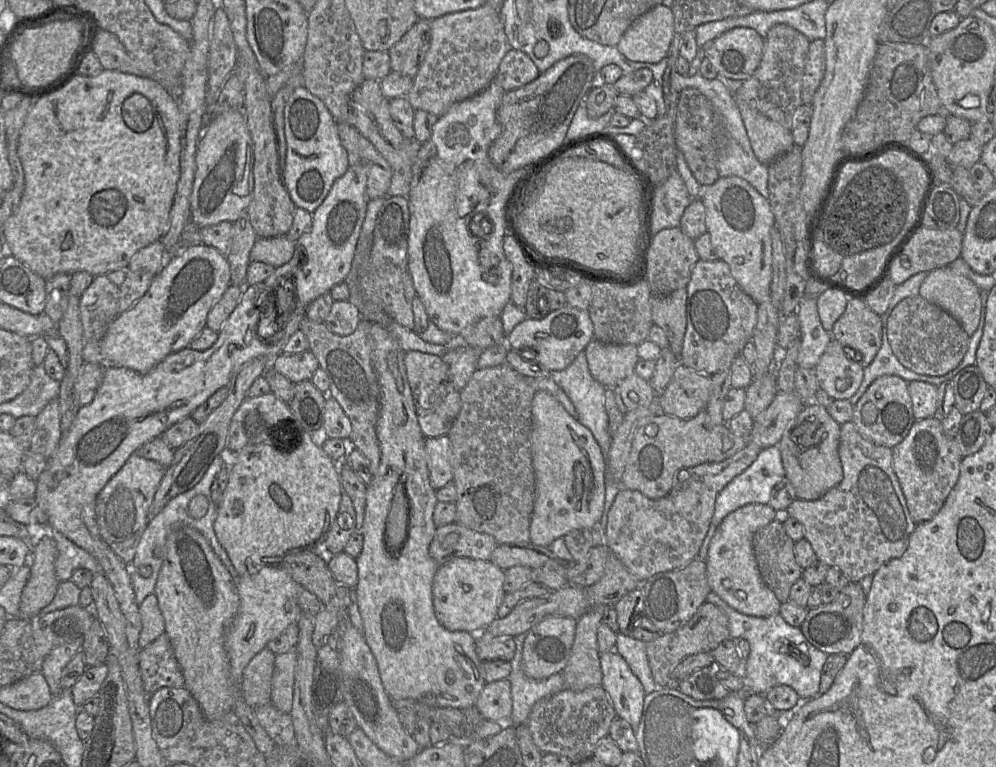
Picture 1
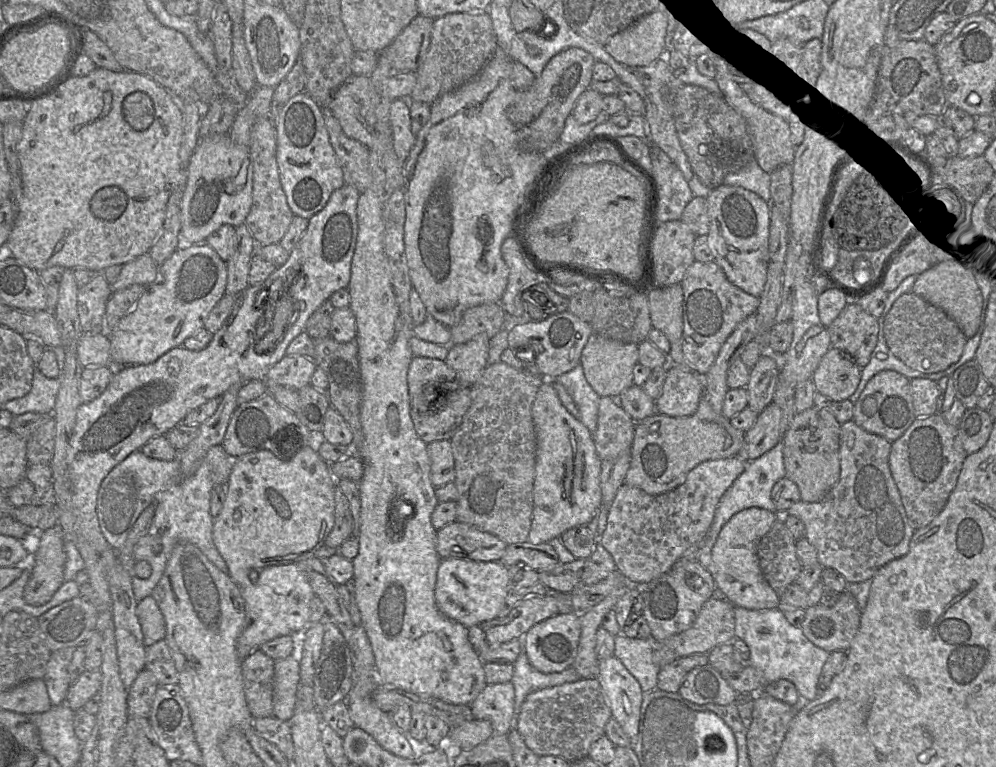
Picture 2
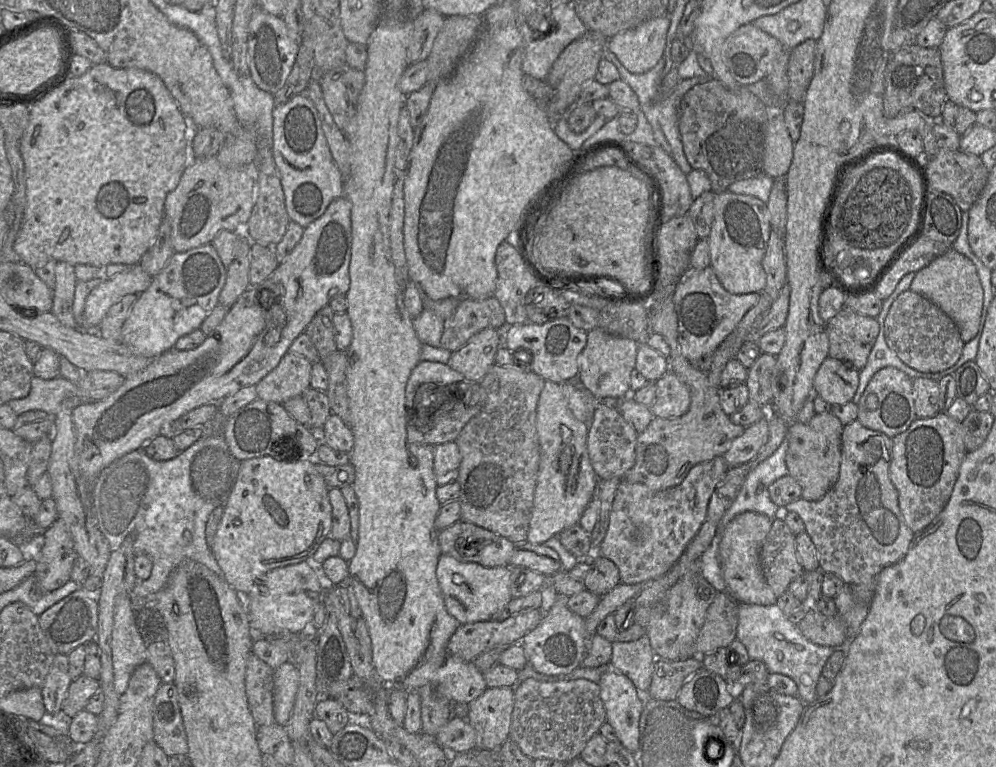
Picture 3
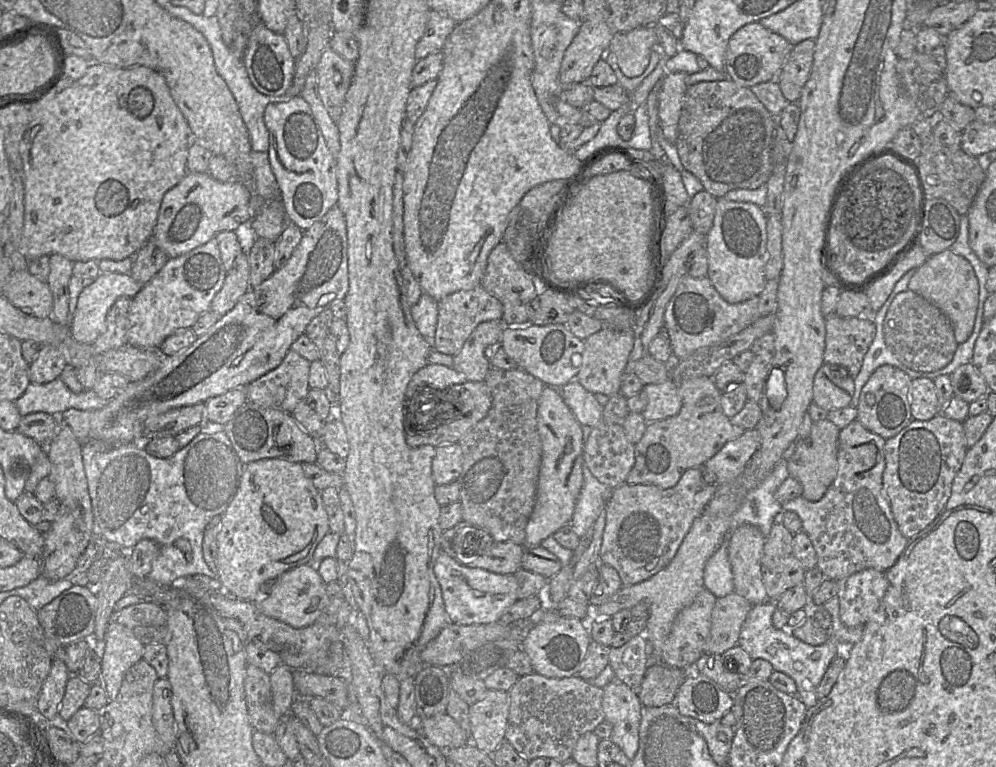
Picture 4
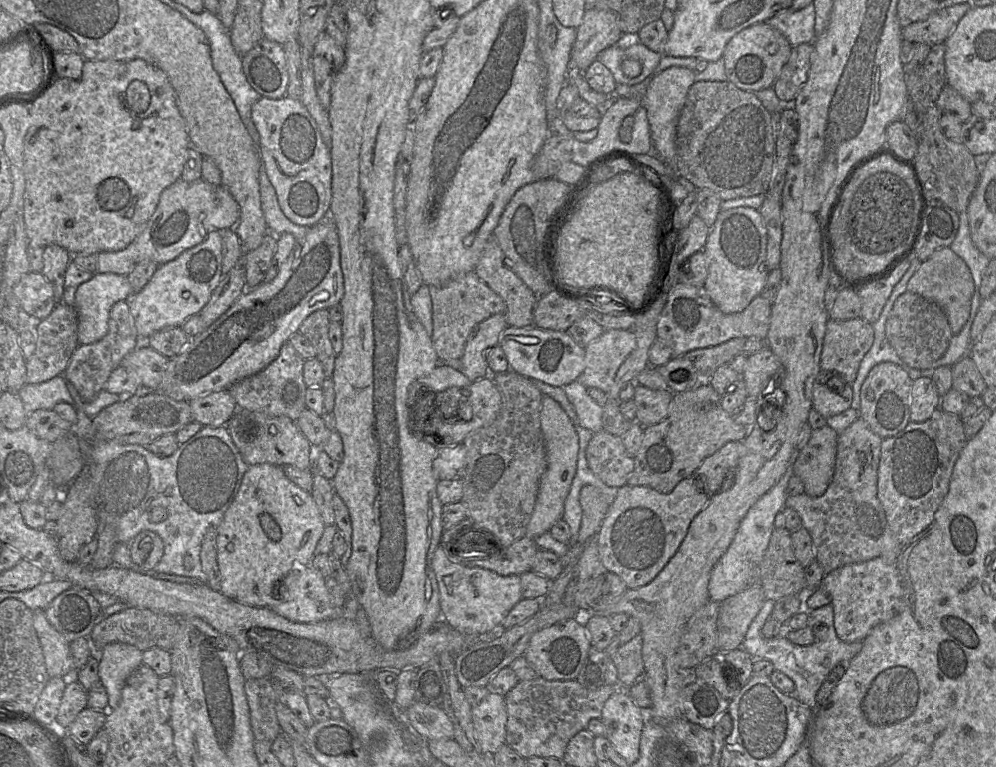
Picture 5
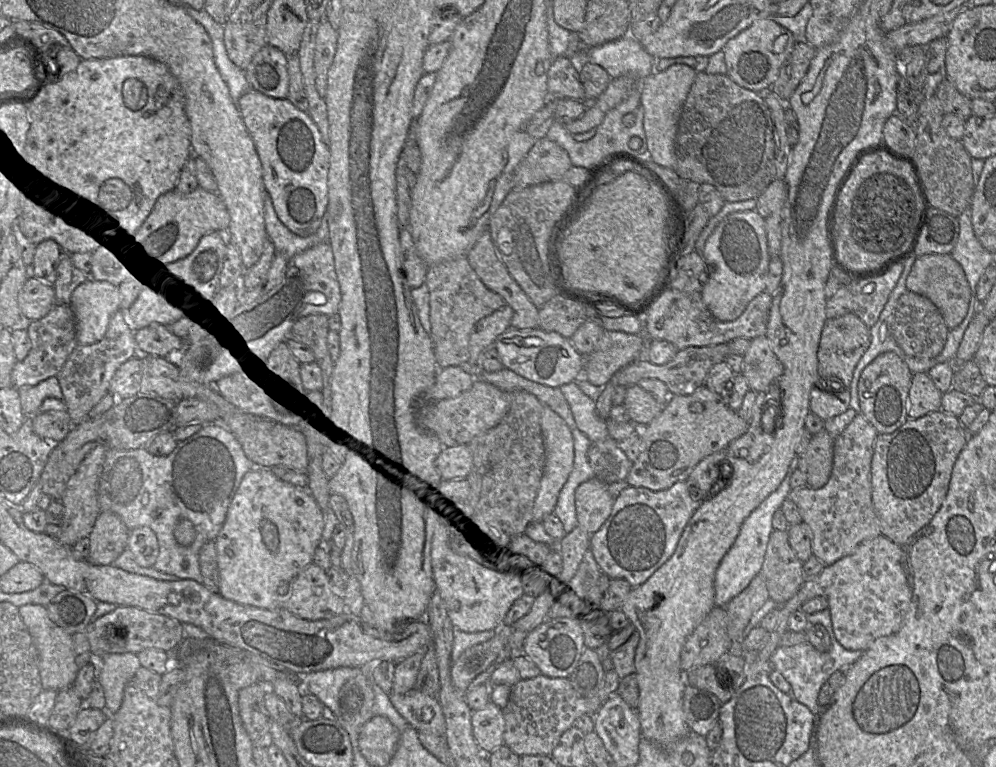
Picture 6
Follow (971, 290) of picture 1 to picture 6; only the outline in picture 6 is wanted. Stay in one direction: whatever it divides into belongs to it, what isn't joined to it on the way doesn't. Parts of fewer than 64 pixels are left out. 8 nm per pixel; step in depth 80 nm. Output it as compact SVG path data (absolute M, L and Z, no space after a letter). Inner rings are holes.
M926 254L916 258L906 280L908 291L928 298L941 312L947 327L956 328L968 312L971 290L962 266L950 254Z

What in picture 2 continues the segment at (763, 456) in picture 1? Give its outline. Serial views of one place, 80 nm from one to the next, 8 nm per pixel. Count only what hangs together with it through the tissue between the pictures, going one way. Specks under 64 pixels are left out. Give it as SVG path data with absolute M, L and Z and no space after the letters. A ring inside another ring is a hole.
M780 441L775 447L764 453L762 456L747 462L745 470L723 494L717 506L711 527L697 551L697 561L707 570L712 561L712 548L718 535L722 527L734 514L750 507L758 507L774 513L777 511L771 500L771 491L774 484L786 476L783 462L783 448L783 442Z

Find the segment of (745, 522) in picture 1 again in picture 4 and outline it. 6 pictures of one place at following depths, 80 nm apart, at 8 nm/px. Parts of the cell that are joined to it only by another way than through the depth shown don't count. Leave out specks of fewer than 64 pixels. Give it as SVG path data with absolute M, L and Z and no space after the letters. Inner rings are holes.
M745 524L731 536L728 556L734 580L734 592L752 605L769 600L764 587L761 559L766 538L758 527Z

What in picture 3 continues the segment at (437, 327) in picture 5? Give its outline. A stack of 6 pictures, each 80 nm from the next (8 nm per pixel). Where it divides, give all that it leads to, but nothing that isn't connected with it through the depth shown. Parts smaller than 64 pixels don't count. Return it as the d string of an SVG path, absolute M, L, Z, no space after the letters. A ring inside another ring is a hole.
M494 296L463 300L444 320L440 347L454 352L482 329L498 329L504 323L503 308Z

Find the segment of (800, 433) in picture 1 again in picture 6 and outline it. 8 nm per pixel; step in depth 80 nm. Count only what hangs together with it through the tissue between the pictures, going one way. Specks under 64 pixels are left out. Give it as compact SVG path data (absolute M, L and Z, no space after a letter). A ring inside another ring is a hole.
M823 429L812 435L804 453L797 456L797 469L807 476L806 486L819 489L828 482L833 468L834 439Z

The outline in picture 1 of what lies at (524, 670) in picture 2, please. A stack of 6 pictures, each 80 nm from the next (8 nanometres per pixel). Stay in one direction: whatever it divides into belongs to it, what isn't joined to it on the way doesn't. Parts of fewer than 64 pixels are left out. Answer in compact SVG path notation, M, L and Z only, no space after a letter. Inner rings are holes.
M522 633L513 637L515 653L510 661L511 672L508 676L513 701L510 723L513 726L527 722L536 702L566 689L562 673L554 674L543 680L535 680L524 674L522 653L526 635L527 633Z

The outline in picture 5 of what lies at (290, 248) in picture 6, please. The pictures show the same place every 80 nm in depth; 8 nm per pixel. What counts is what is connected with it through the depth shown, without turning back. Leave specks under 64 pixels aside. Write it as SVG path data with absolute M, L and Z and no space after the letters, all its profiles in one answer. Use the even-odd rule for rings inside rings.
M263 166L259 171L259 187L261 208L269 231L277 237L283 233L290 233L298 243L301 242L309 232L309 227L296 225L284 215Z

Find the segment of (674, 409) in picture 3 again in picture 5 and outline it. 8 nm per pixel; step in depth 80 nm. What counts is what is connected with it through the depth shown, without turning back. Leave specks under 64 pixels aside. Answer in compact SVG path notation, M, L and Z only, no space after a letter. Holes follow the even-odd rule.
M637 385L632 398L636 406L636 422L646 427L663 420L668 414L672 395L670 390L653 390Z

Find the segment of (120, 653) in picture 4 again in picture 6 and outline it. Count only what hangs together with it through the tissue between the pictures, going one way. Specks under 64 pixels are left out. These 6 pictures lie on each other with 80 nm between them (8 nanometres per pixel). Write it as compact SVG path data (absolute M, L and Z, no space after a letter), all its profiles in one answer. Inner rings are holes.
M135 653L106 654L101 658L97 680L104 689L108 714L114 714L122 704L124 688L141 666Z

